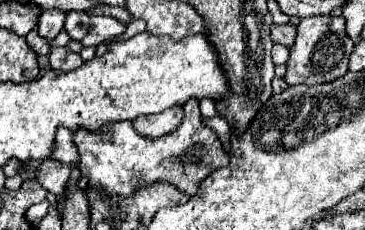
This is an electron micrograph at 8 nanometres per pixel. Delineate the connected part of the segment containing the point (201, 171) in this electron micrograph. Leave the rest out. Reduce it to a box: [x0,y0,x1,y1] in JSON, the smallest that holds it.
[74,98,230,198]

